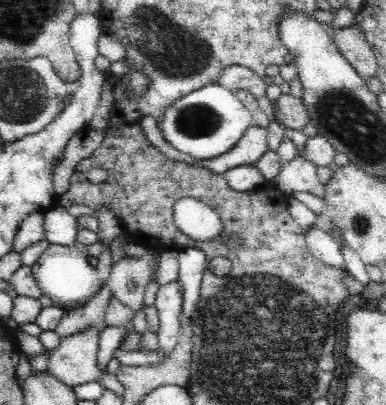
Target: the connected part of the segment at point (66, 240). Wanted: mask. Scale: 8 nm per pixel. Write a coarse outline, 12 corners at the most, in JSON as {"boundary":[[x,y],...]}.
{"boundary":[[59,205],[47,210],[46,240],[73,246],[78,221]]}

